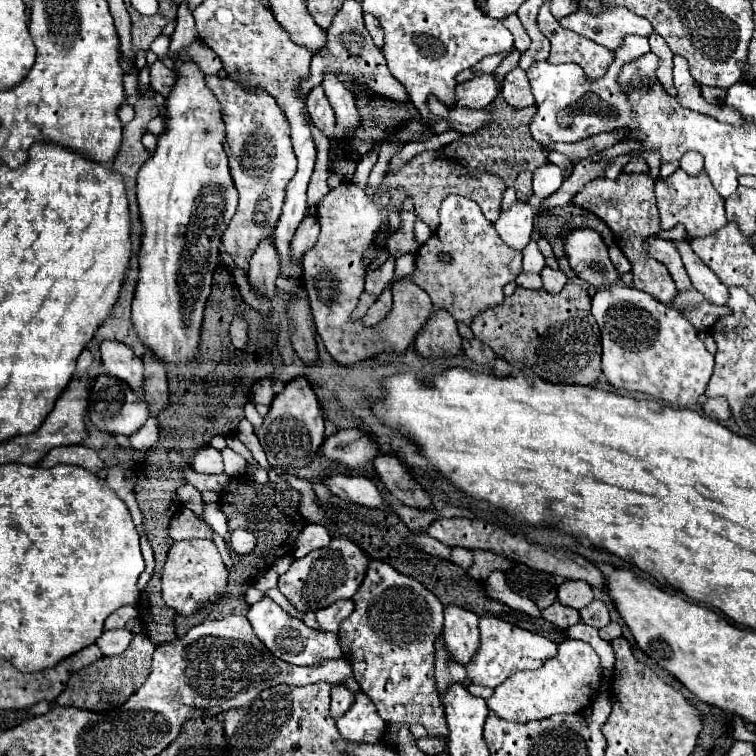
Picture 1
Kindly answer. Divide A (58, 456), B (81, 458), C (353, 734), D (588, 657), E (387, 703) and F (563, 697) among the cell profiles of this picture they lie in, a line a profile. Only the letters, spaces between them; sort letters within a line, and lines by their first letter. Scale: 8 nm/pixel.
A B
C
D F
E

